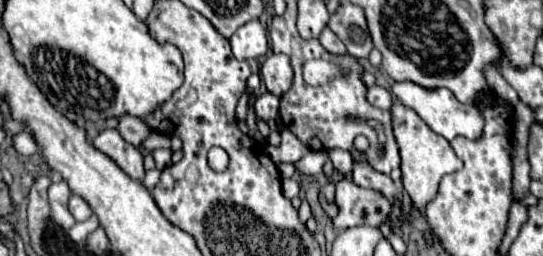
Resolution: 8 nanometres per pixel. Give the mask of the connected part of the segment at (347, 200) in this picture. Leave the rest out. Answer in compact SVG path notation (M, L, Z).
M341 178L337 182L335 204L339 206L339 216L333 218L333 226L337 230L361 224L379 226L391 212L391 202L387 202L387 198L375 194L375 190L355 186L349 178Z

